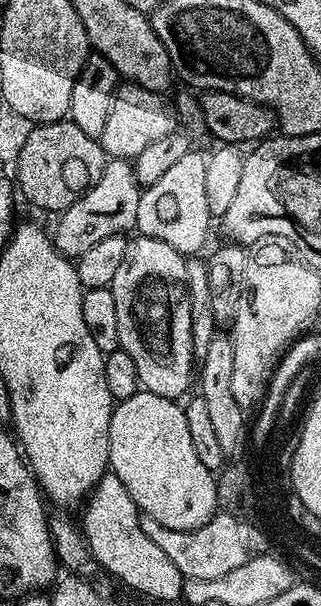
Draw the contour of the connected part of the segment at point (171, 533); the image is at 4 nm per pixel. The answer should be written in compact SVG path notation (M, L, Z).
M217 512L212 515L209 522L198 528L175 530L166 528L166 524L158 524L158 520L141 514L140 527L142 532L146 532L146 536L150 536L150 540L154 540L154 544L158 544L158 548L162 548L162 552L166 552L167 558L178 567L178 572L182 572L184 579L215 580L218 576L224 576L226 572L246 564L251 558L265 553L265 531L259 525L251 526L250 523L243 522L243 517L237 517Z

